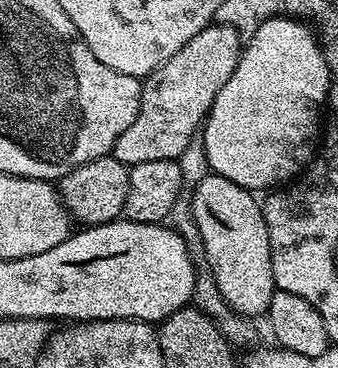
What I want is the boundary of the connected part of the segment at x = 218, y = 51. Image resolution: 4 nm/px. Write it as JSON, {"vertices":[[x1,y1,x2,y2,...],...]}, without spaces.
{"vertices":[[221,24,205,26,176,56,172,56,160,68,156,68,142,82,142,99,140,100,140,112,136,120,132,120,132,128,127,130,114,141,112,157,123,162,126,167,136,164,148,164,148,160,177,160,181,158,184,148,192,140,194,134,199,133,200,127,206,121,220,88,228,84,228,76,238,63,238,57,242,55,244,45,243,35,236,28]]}

